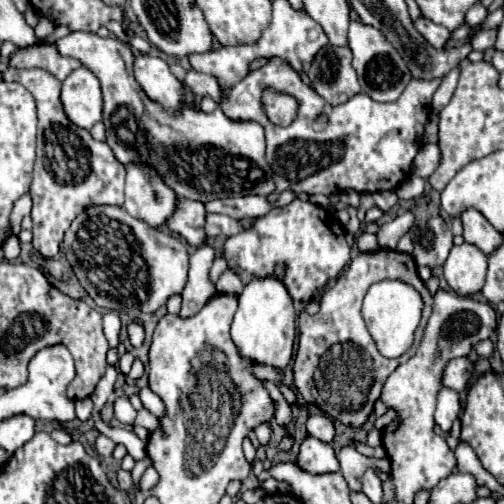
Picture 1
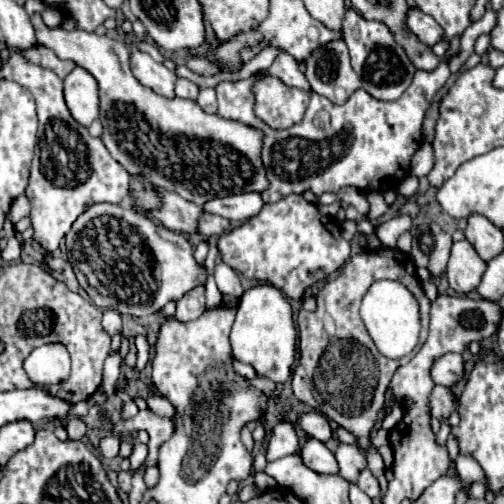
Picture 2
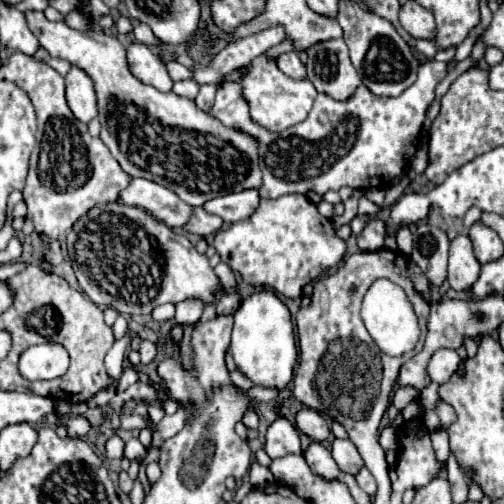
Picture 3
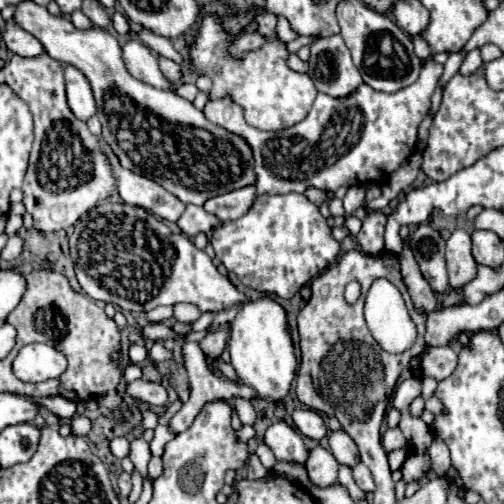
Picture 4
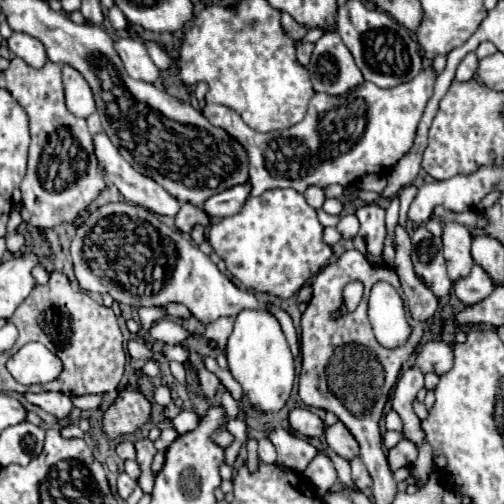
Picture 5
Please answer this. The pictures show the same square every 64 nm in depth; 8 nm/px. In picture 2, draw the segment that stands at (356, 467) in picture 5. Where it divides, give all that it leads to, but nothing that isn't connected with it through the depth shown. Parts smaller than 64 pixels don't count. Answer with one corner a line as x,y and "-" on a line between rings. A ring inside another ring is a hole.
368,468
360,474
358,486
360,486
360,490
364,490
374,502
380,502
380,486
378,486
378,480
376,480
376,476
374,476

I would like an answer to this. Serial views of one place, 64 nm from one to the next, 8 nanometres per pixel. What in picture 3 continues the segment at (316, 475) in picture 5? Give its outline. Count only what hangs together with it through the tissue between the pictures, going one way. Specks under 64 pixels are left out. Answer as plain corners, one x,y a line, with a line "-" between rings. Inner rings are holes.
312,442
306,450
304,450
304,458
310,464
310,470
326,480
338,478
340,476
340,468
338,464
332,460
330,450
326,450
320,442

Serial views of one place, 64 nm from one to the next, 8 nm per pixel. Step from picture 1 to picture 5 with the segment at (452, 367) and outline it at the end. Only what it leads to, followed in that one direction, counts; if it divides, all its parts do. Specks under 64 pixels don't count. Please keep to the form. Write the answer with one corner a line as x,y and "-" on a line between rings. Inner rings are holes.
430,340
426,344
422,344
418,348
418,356
416,356
416,366
428,374
434,372
438,376
446,374
452,370
454,366
454,352
448,344
444,344
442,340

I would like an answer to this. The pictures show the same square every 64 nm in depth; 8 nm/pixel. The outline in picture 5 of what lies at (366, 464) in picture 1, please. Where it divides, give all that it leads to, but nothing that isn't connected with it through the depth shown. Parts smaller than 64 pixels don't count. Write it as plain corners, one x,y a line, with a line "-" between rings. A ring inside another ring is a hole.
342,422
326,428
326,440
328,440
328,446
344,460
354,460
358,456
358,444

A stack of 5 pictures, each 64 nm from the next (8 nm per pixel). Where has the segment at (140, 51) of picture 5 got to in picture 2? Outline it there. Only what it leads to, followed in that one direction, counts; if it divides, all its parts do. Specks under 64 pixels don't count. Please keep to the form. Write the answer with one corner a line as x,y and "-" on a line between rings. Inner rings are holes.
132,48
130,64
132,64
132,74
136,76
136,80
142,86
150,88
154,94
160,94
164,98
174,98
176,96
174,94
176,74
172,70
168,70
162,62
156,62
146,52
140,52
140,50

